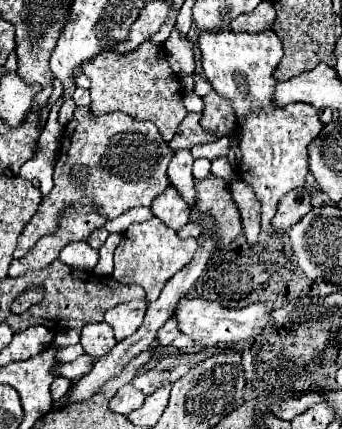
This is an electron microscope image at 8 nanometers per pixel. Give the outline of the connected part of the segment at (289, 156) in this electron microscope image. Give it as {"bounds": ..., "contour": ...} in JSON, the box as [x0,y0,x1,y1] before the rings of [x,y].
{"bounds":[197,30,323,236],"contour":[[[225,30],[201,32],[197,38],[201,50],[201,66],[205,78],[211,86],[225,98],[231,100],[231,106],[241,124],[241,152],[243,160],[237,168],[241,180],[253,186],[257,200],[261,202],[261,228],[267,234],[283,236],[285,232],[275,232],[271,228],[271,218],[275,216],[277,202],[283,192],[301,188],[307,176],[307,146],[313,138],[319,136],[323,124],[319,114],[309,104],[289,104],[285,108],[275,108],[271,104],[271,94],[277,84],[273,70],[283,58],[281,40],[273,30],[259,34],[245,34]]]}

